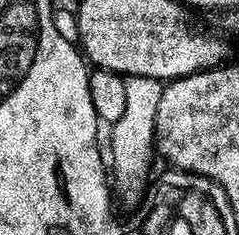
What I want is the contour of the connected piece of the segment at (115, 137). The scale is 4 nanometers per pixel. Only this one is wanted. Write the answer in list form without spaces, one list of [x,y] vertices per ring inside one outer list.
[[[128,77],[124,80],[124,115],[116,119],[109,126],[110,129],[110,153],[114,156],[112,161],[112,181],[115,186],[122,185],[122,197],[128,204],[134,205],[143,200],[148,188],[146,176],[150,173],[150,153],[153,154],[156,138],[154,136],[154,124],[156,123],[156,107],[160,107],[160,95],[163,82],[147,77]]]

